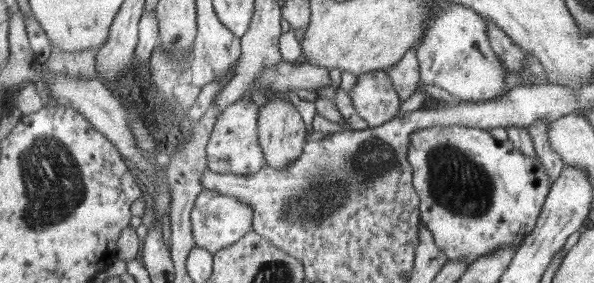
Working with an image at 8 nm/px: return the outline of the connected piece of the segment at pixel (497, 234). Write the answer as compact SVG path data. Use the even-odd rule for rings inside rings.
M461 125L427 127L427 129L415 131L409 140L411 140L411 145L409 145L408 158L414 169L414 183L421 200L420 222L431 231L435 244L447 253L448 263L454 260L466 260L469 264L473 264L480 258L485 258L489 253L497 251L497 249L520 248L525 239L533 234L552 187L551 176L549 176L549 172L547 172L547 168L541 159L525 155L525 152L521 152L519 148L515 147L510 139L497 141L495 137L490 135L489 131L475 127Z

